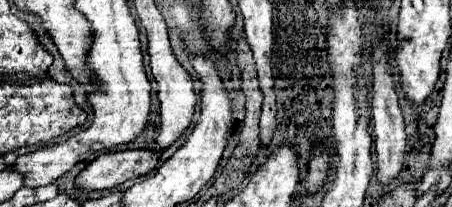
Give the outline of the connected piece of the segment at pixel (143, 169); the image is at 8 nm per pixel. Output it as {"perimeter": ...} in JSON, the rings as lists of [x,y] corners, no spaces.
{"perimeter":[[[152,148],[104,152],[92,160],[76,178],[78,188],[106,190],[116,188],[122,182],[150,174],[160,160],[160,152]]]}

